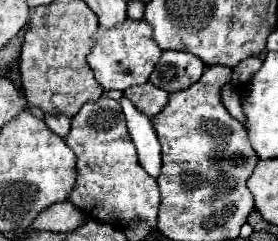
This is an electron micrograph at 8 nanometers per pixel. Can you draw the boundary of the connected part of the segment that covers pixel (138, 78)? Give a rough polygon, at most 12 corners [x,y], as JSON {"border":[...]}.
{"border":[[146,20],[98,26],[86,62],[104,90],[146,84],[162,50]]}

